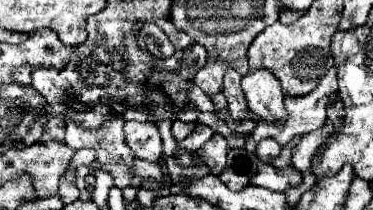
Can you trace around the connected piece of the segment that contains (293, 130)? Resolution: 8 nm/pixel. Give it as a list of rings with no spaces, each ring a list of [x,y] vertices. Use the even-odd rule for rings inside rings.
[[[331,67],[329,73],[319,81],[319,85],[307,93],[307,95],[301,95],[301,97],[285,97],[285,109],[289,113],[289,119],[283,121],[279,127],[269,123],[269,121],[257,121],[253,133],[247,135],[247,141],[255,141],[259,143],[261,139],[267,139],[267,137],[273,137],[275,141],[279,141],[279,145],[287,145],[293,137],[297,135],[307,135],[319,127],[325,125],[325,119],[327,119],[327,107],[337,101],[337,69]]]

